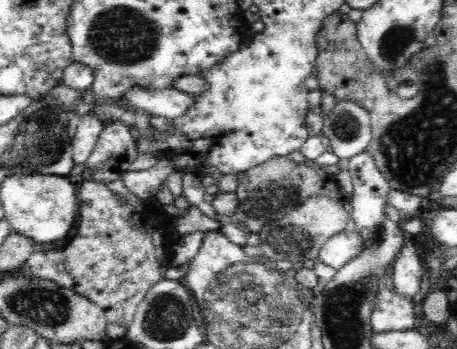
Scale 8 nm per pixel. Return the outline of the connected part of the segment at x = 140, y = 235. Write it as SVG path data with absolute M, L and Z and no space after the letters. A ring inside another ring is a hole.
M85 180L79 187L79 225L69 243L52 250L36 249L27 259L31 274L39 279L53 280L58 286L73 290L83 298L99 306L106 315L108 323L117 323L127 329L133 321L135 310L145 293L154 284L164 280L165 269L170 266L172 254L173 222L165 212L155 207L142 213L135 210L129 199L114 193L105 184ZM133 215L142 216L142 226L135 228L131 224Z

